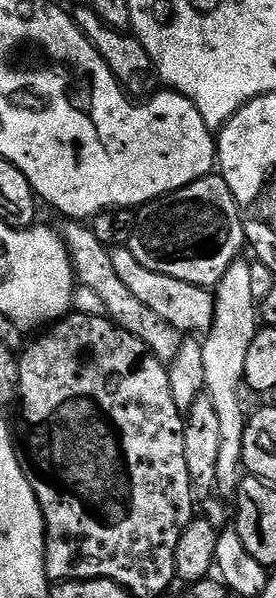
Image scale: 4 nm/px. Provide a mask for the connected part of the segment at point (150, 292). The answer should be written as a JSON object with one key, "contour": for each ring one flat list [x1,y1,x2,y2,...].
{"contour":[[126,247,112,248,111,258,121,283,125,283,125,287,129,287,129,291,133,291,133,295,137,295,137,299,149,307,149,311,157,311,157,315,161,315,161,319,168,321,180,334,199,335,210,329,215,314,215,299,208,290,157,271,149,271,149,267,141,267,141,263,133,259,133,251]]}

